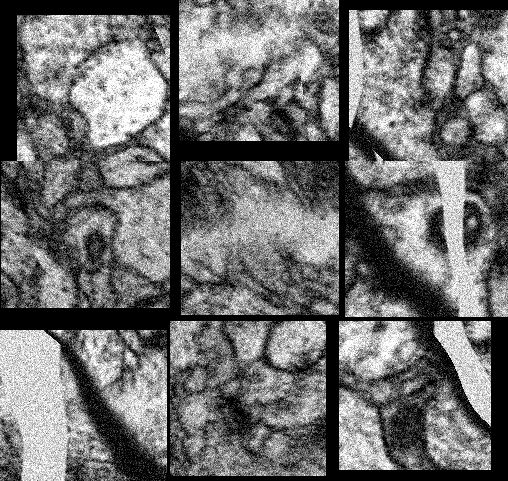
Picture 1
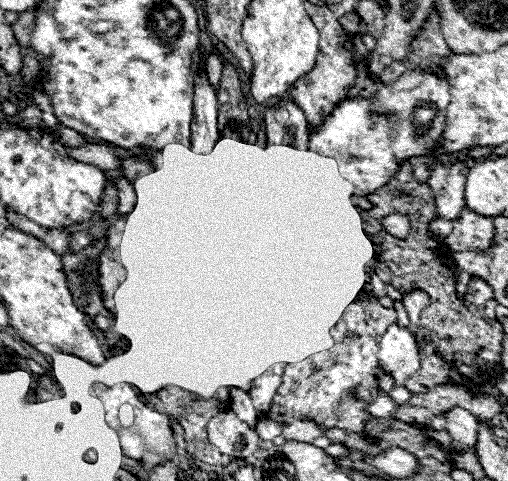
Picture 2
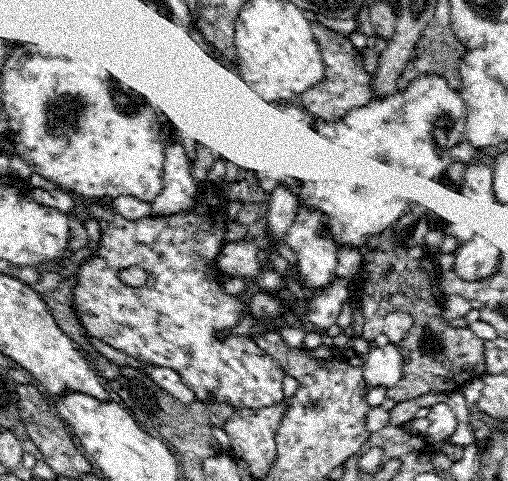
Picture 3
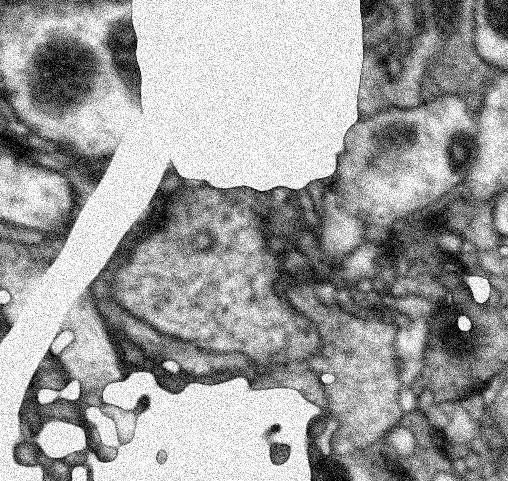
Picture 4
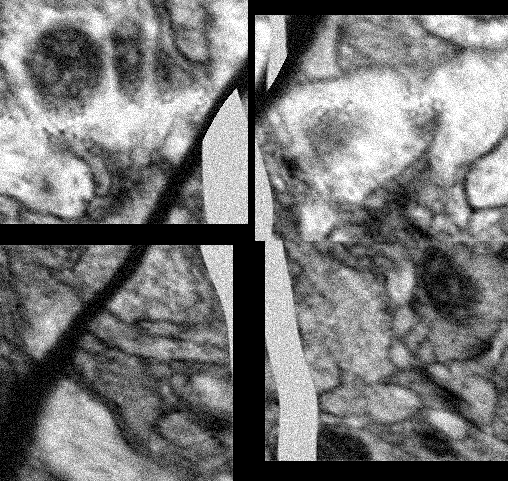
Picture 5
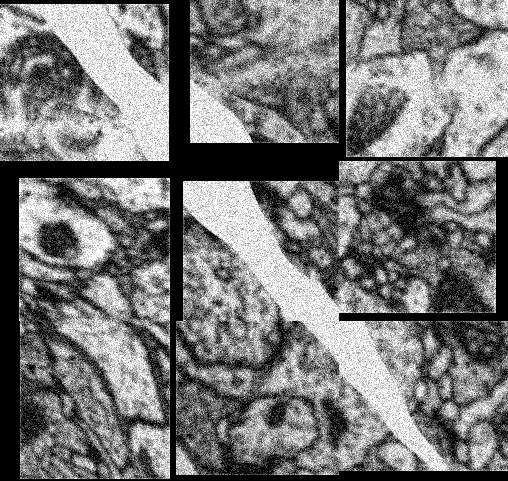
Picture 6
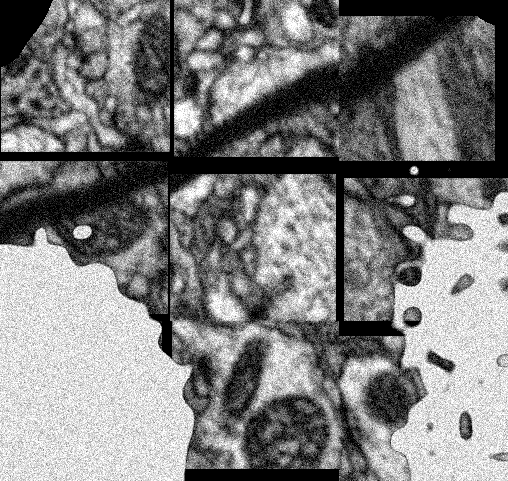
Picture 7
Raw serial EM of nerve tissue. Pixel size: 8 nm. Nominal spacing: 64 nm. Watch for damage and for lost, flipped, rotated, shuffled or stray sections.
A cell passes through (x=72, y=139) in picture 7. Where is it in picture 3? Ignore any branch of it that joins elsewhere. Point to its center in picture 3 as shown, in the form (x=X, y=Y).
(x=477, y=194)

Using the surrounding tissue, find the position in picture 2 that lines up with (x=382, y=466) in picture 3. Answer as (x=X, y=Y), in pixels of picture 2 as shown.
(x=390, y=456)

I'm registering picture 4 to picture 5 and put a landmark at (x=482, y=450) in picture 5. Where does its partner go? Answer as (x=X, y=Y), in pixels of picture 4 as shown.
(x=425, y=468)

